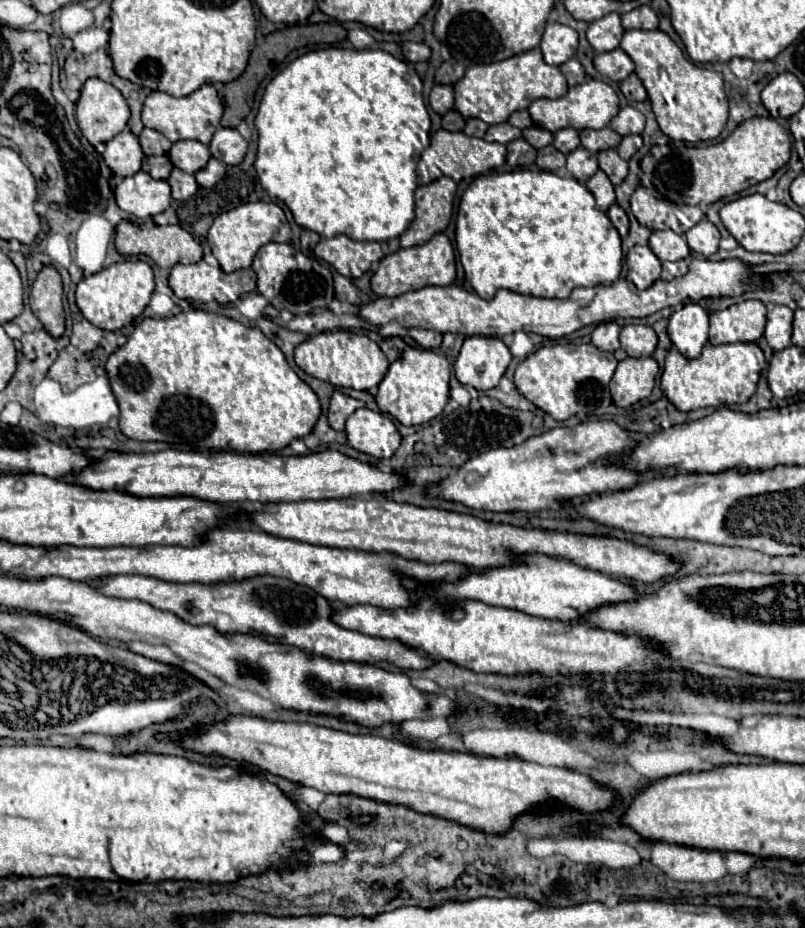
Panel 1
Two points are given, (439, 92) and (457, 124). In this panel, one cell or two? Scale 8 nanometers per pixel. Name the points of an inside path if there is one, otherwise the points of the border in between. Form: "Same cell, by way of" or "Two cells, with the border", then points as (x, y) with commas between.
Two cells, with the border (442, 117), (447, 112), (449, 112), (449, 110), (454, 109)

